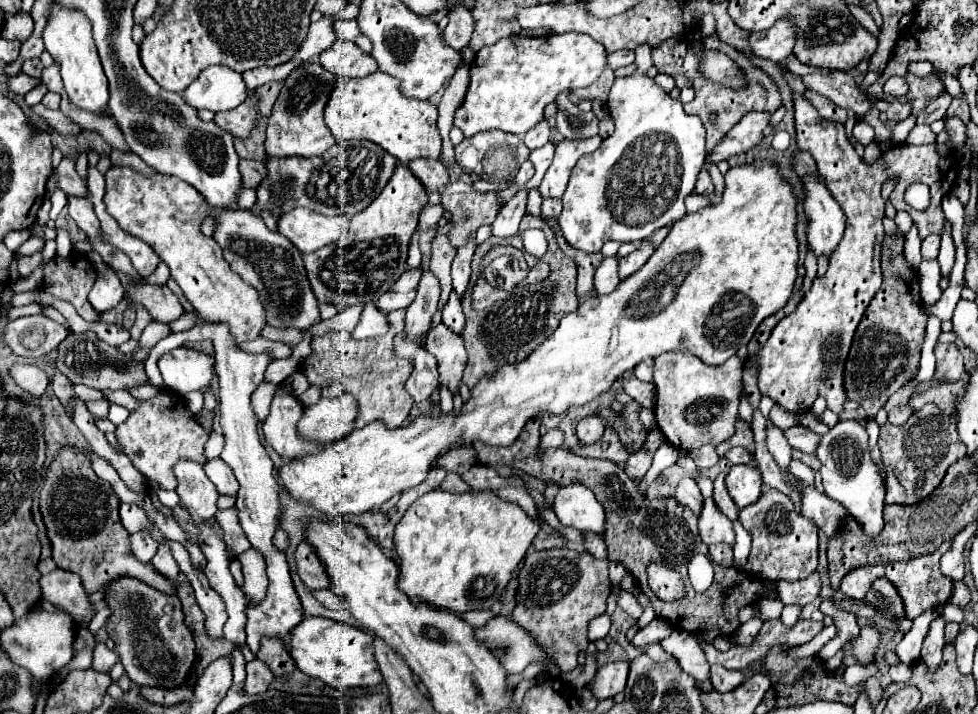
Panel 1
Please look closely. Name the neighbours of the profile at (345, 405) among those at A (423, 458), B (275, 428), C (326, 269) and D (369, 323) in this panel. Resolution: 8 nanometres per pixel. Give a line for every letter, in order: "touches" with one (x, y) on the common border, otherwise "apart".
A: touches (340, 438)
B: touches (301, 436)
C: apart
D: apart

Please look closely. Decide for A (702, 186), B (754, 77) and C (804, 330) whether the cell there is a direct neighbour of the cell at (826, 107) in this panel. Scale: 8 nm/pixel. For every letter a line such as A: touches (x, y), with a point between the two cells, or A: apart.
A: apart
B: apart
C: touches (818, 112)

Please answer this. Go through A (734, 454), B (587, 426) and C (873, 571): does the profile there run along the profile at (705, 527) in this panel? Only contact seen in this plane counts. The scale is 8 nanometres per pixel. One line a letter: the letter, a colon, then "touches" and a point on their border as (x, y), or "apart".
A: apart
B: apart
C: apart

